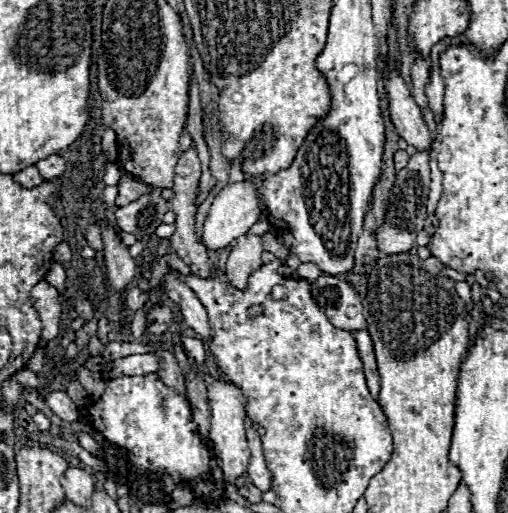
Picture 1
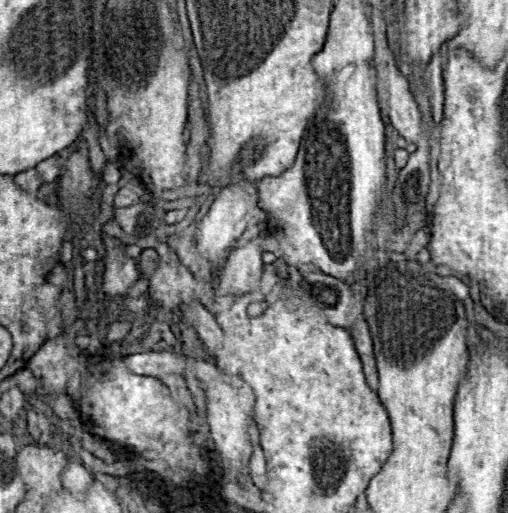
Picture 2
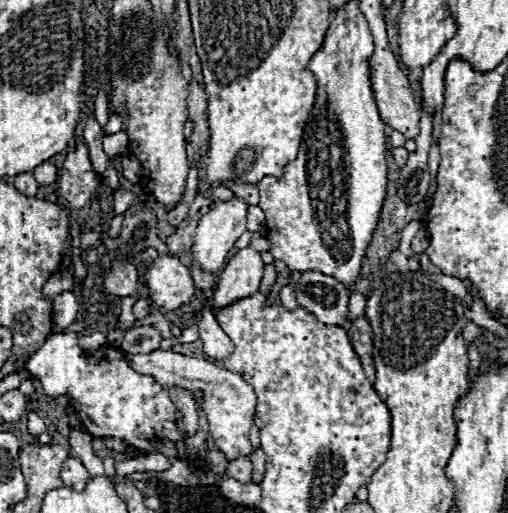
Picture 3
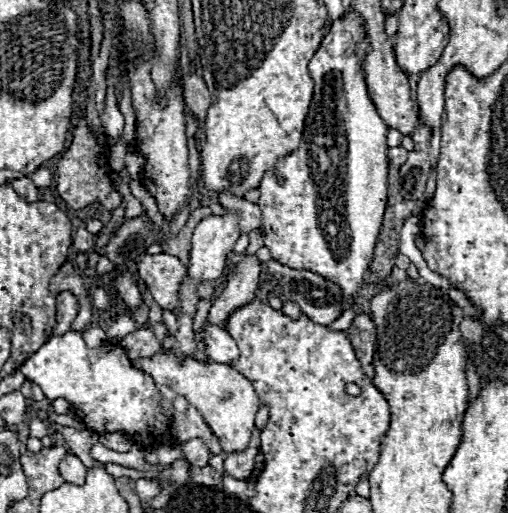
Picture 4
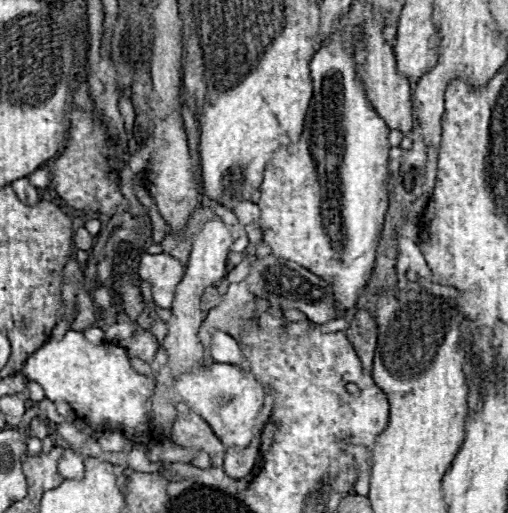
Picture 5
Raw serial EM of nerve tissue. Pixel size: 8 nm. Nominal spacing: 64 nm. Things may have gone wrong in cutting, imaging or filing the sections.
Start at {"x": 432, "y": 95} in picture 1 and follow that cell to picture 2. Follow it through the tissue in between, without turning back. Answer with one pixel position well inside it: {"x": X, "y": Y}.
{"x": 437, "y": 101}

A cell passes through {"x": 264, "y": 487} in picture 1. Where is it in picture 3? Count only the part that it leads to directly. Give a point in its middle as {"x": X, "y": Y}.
{"x": 259, "y": 459}

